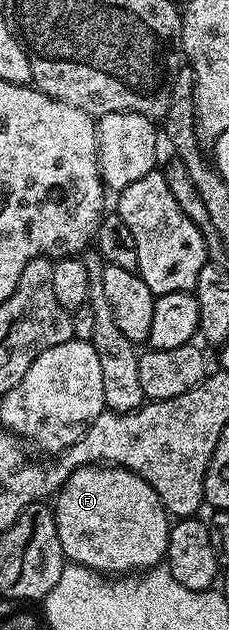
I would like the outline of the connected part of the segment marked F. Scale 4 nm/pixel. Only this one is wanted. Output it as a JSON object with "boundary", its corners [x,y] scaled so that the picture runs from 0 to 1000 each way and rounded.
{"boundary":[[[454,737],[349,740],[245,786],[240,814],[271,875],[306,894],[432,905],[463,914],[546,914],[707,897],[729,876],[747,817],[677,775],[581,746]]]}

